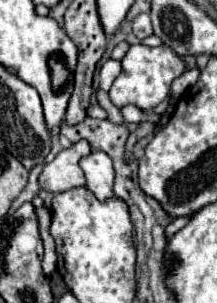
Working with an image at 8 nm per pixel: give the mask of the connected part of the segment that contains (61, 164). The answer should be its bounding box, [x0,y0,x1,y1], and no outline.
[39,139,91,193]

